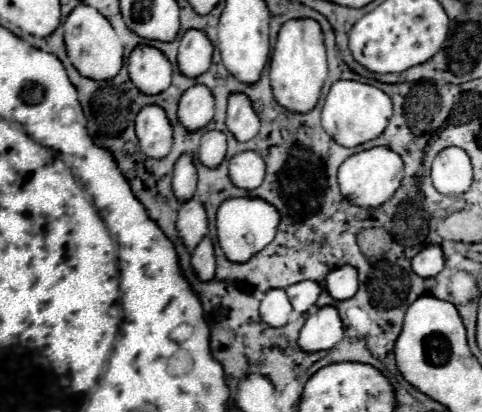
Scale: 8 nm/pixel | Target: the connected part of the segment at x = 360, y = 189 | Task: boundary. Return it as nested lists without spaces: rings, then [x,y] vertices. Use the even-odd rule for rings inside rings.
[[[376,146],[370,150],[362,150],[352,154],[342,162],[338,168],[338,184],[340,192],[354,204],[364,208],[376,208],[392,198],[392,194],[398,190],[400,182],[404,178],[404,162],[400,154],[396,154],[388,146]]]

